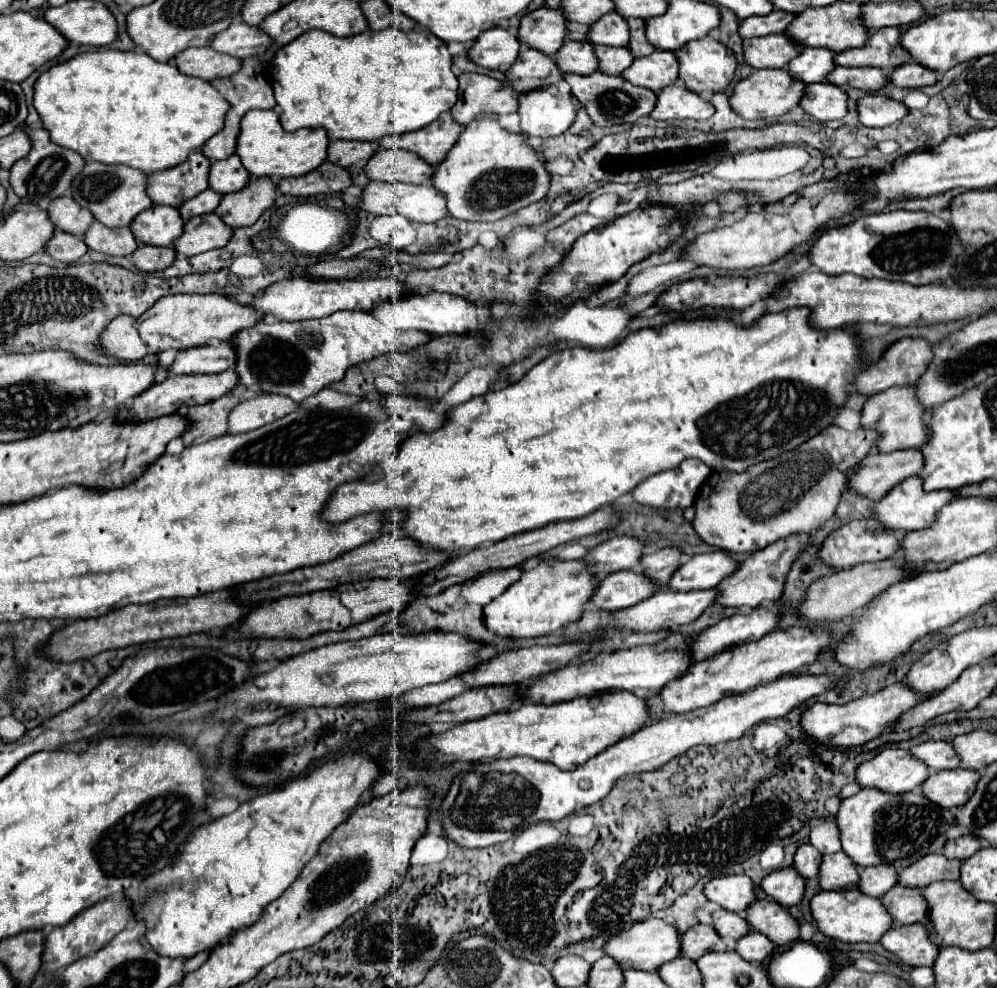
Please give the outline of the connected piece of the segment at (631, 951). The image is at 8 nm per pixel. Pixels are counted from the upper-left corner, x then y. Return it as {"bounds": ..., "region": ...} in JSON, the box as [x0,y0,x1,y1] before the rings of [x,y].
{"bounds":[605,917,681,971],"region":[[[649,917],[645,921],[633,923],[633,927],[607,941],[605,953],[621,963],[623,969],[641,969],[641,971],[659,971],[667,961],[673,961],[681,955],[681,933],[675,925],[665,923],[663,919]]]}

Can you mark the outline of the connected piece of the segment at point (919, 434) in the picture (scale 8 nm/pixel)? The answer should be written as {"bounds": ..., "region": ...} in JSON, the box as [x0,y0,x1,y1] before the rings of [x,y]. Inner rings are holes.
{"bounds":[861,387,927,453],"region":[[[895,387],[883,393],[877,393],[865,401],[863,413],[861,413],[861,427],[873,429],[879,433],[879,439],[877,439],[879,453],[891,453],[891,451],[915,449],[915,447],[919,449],[921,443],[925,443],[925,421],[923,421],[925,413],[927,413],[925,407],[921,407],[915,399],[913,387]],[[889,445],[895,445],[895,447],[889,447]]]}

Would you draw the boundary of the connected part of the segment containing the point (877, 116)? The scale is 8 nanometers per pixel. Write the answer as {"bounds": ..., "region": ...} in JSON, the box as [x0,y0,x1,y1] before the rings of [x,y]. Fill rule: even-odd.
{"bounds":[857,95,909,127],"region":[[[867,95],[859,99],[857,109],[859,123],[865,127],[887,127],[895,121],[901,121],[909,113],[905,103],[885,95]]]}

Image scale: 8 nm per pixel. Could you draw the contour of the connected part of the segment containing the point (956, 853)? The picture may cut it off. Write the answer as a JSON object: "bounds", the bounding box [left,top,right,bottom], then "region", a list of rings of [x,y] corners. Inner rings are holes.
{"bounds":[945,835,981,859],"region":[[[963,835],[959,839],[945,843],[945,857],[949,859],[967,859],[977,853],[981,847],[981,839],[977,835]]]}

